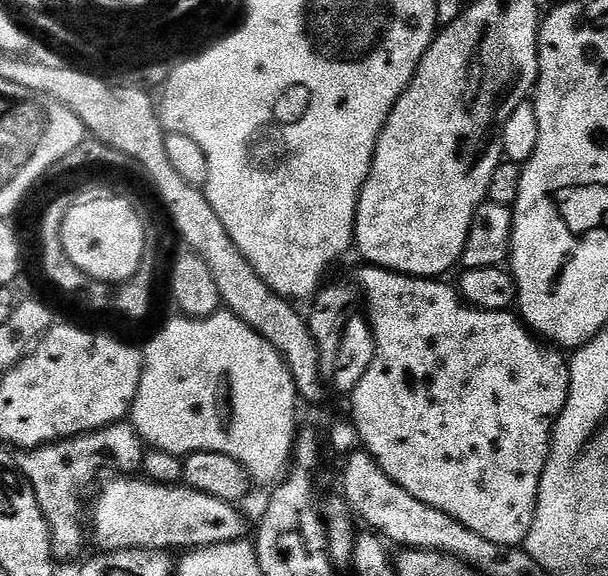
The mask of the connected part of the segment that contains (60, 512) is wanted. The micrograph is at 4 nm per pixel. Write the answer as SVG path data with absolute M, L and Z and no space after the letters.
M122 421L90 431L88 435L74 435L72 439L37 447L34 451L22 450L16 456L17 468L28 479L50 525L53 553L58 560L75 558L85 539L87 543L87 503L84 499L88 500L94 490L93 478L104 467L114 467L117 473L140 472L145 453L143 440L132 422Z

